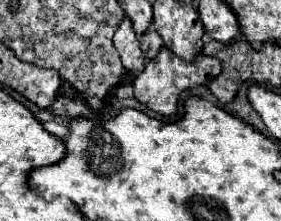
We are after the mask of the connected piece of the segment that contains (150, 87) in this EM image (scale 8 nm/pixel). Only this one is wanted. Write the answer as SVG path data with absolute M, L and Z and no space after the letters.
M165 45L161 47L163 63L159 67L159 57L149 61L145 69L135 77L133 81L133 91L135 91L135 99L143 105L147 105L151 111L161 113L161 115L173 115L177 111L177 99L181 95L181 91L195 87L195 85L203 85L205 81L217 77L221 73L221 63L215 57L207 57L207 55L197 55L193 61L181 61L181 57L177 57L175 53L169 53L169 49L165 49Z

